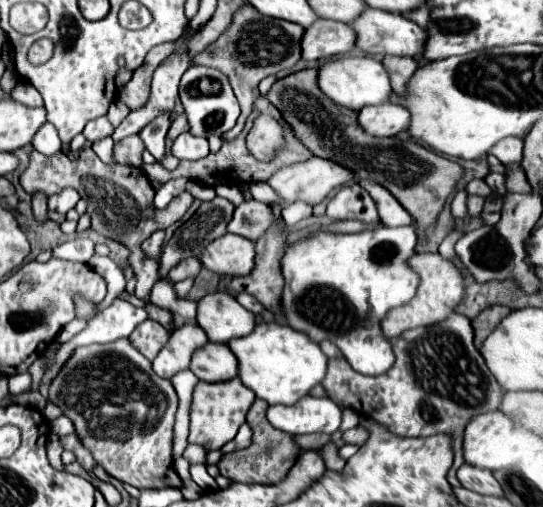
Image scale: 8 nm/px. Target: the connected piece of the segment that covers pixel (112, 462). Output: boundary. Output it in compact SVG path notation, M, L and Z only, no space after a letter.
M118 340L110 344L94 344L84 346L70 358L70 366L54 378L50 384L50 402L62 408L64 416L68 416L82 444L92 452L94 460L106 468L116 480L126 482L136 488L180 488L182 480L174 470L174 414L178 408L178 398L170 380L158 378L152 370L152 362L144 358L138 350L130 346L130 342Z

